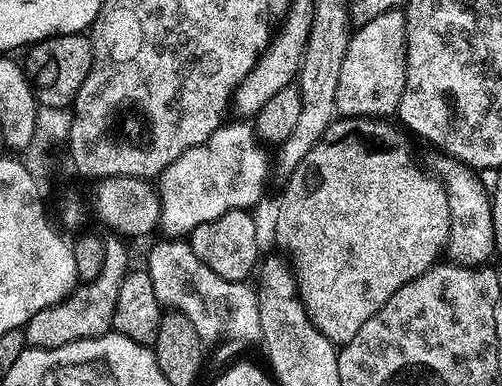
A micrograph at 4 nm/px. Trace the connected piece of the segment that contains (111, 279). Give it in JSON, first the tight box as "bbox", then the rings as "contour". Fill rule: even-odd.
{"bbox":[22,236,130,349],"contour":[[[109,236],[106,241],[106,263],[98,279],[77,284],[64,300],[50,309],[38,311],[38,315],[34,315],[24,324],[22,328],[25,346],[53,349],[82,339],[101,337],[112,329],[114,307],[118,307],[118,287],[122,287],[122,279],[130,272],[128,249],[123,244],[127,245],[119,236]]]}

